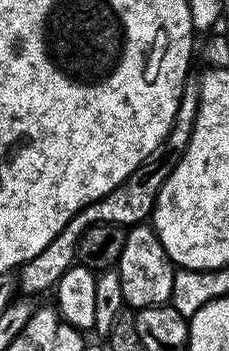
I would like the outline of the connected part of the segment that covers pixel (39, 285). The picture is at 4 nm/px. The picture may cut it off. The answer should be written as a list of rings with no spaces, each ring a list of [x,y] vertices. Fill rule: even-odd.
[[[187,78],[174,124],[164,137],[162,144],[120,186],[112,189],[112,193],[92,201],[87,207],[77,211],[68,221],[68,225],[64,225],[61,233],[52,237],[52,241],[48,241],[48,245],[44,245],[44,249],[40,249],[40,253],[36,253],[36,257],[32,257],[30,263],[22,264],[16,278],[23,296],[39,297],[38,295],[44,294],[45,291],[46,294],[53,292],[54,288],[58,286],[60,277],[64,277],[64,273],[69,267],[75,266],[80,237],[92,224],[113,223],[116,227],[129,229],[135,225],[145,224],[153,216],[160,189],[164,185],[164,181],[168,181],[174,166],[182,159],[188,141],[192,137],[192,129],[198,112],[199,86],[197,78]]]

